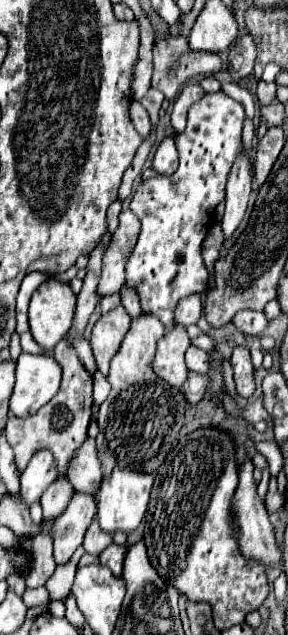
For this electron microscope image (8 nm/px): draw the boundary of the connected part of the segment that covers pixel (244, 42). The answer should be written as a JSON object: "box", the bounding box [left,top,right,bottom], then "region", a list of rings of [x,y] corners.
{"box":[229,35,257,83],"region":[[[249,35],[241,37],[237,41],[237,45],[231,47],[229,51],[229,65],[231,65],[231,79],[235,83],[239,83],[241,79],[245,79],[247,75],[253,73],[253,63],[255,63],[255,57],[257,57],[257,47],[253,43],[253,39]]]}

